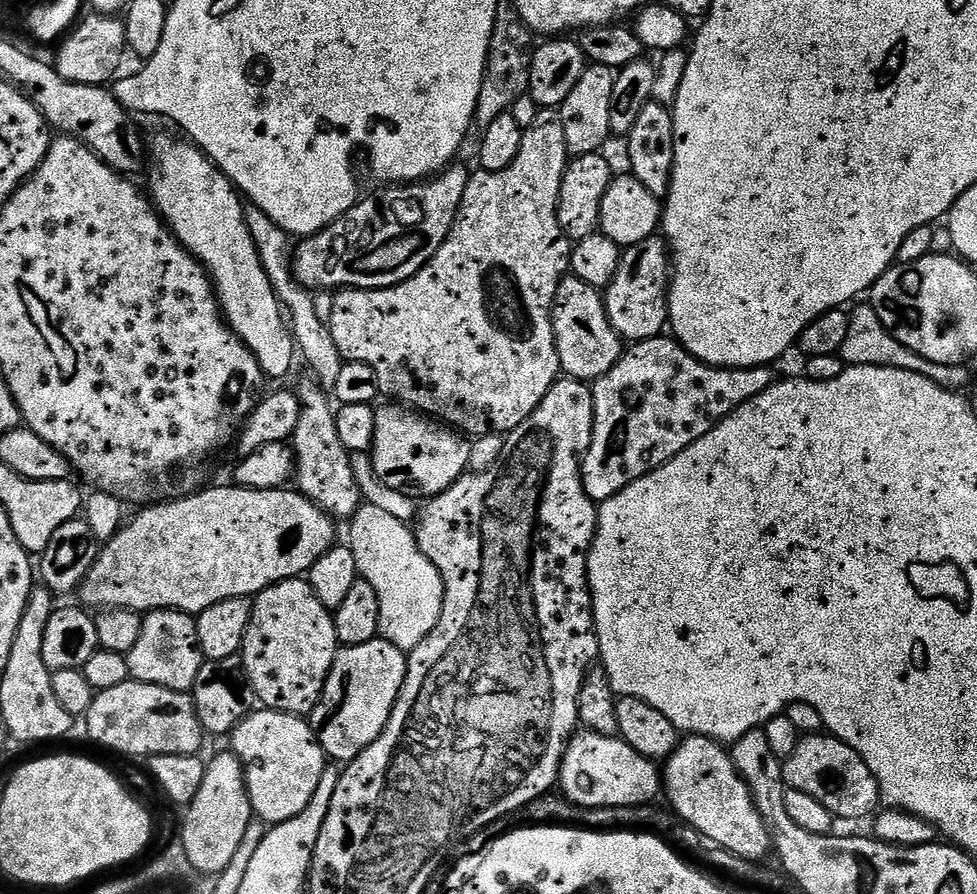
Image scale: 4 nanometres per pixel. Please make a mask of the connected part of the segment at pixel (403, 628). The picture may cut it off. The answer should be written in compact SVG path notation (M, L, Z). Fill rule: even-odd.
M361 503L360 508L350 517L352 529L348 532L347 543L354 554L354 562L358 562L359 579L370 582L378 594L378 610L380 611L380 636L398 646L404 653L411 652L434 626L438 626L438 618L442 614L444 601L444 583L430 558L422 554L416 541L416 533L405 521L393 518L379 506Z

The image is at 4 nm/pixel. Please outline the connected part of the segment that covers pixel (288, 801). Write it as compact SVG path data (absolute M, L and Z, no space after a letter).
M256 710L245 716L230 733L231 740L231 751L235 752L244 767L252 811L265 825L281 824L294 818L294 814L302 814L302 810L306 810L306 802L310 802L310 798L314 798L314 790L318 790L326 757L316 733L312 731L311 723L305 717L293 716L290 712Z

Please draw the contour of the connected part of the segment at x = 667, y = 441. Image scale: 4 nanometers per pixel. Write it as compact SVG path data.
M661 334L649 340L637 340L632 348L623 353L619 362L606 374L602 374L591 385L594 398L594 430L588 452L580 465L582 486L594 501L603 502L614 498L626 486L638 478L653 472L670 462L686 446L698 442L718 422L722 422L738 406L758 398L774 382L773 369L763 368L715 368L703 364L697 356L691 356L680 345L680 341L668 334Z

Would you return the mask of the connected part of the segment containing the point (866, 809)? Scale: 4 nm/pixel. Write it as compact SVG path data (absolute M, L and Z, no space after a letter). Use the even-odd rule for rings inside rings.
M831 734L801 735L798 750L784 761L784 782L789 788L818 798L818 802L822 802L837 821L864 820L882 804L880 787L874 774L870 774L870 766L862 762L851 746Z

